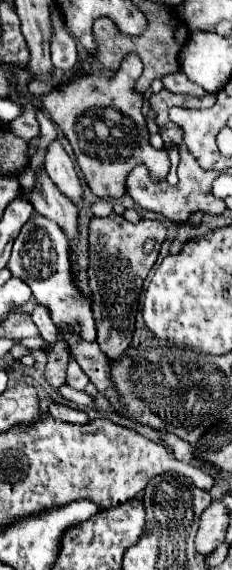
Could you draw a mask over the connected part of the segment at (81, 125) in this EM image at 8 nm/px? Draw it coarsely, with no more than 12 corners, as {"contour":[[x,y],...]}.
{"contour":[[142,61],[112,77],[64,81],[42,107],[68,137],[86,185],[106,201],[146,165],[166,179],[150,145]]}

